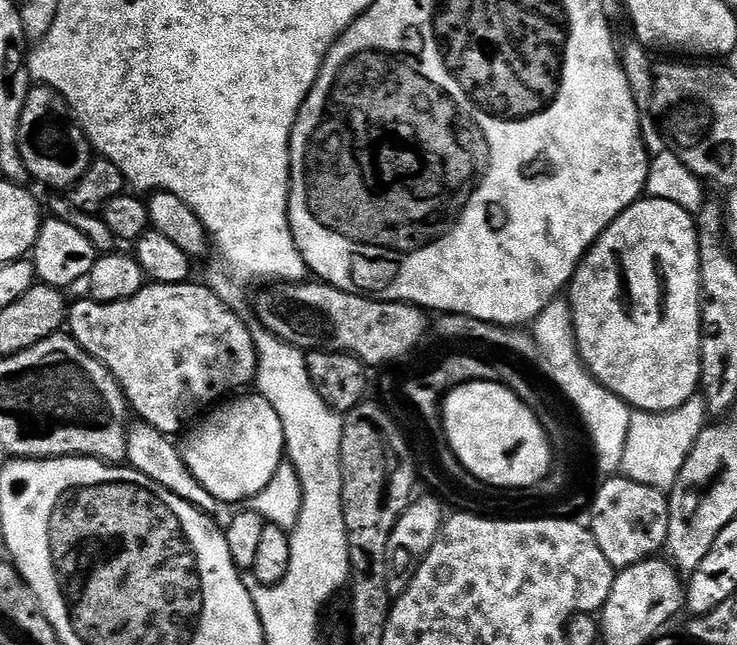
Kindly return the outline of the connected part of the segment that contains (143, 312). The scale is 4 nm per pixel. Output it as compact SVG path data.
M149 283L125 300L100 304L91 298L83 298L68 309L66 328L72 339L79 342L82 350L110 369L112 377L120 383L131 411L135 415L137 412L143 423L171 438L179 437L201 413L247 389L244 387L247 384L249 387L256 378L256 338L253 329L244 325L243 318L232 309L235 307L229 301L205 284Z

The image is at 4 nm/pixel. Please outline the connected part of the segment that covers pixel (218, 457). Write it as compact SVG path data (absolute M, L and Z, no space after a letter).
M248 394L225 399L219 406L213 407L183 437L182 453L190 474L225 505L236 504L239 500L247 502L259 494L286 460L282 418L278 418L274 406L270 406L264 396L244 395Z

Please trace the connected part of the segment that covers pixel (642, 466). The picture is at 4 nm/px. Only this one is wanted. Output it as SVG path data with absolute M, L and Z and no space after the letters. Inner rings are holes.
M700 394L669 412L633 411L630 434L626 434L626 450L622 450L620 472L634 482L642 482L642 486L671 490L709 416L705 400Z

